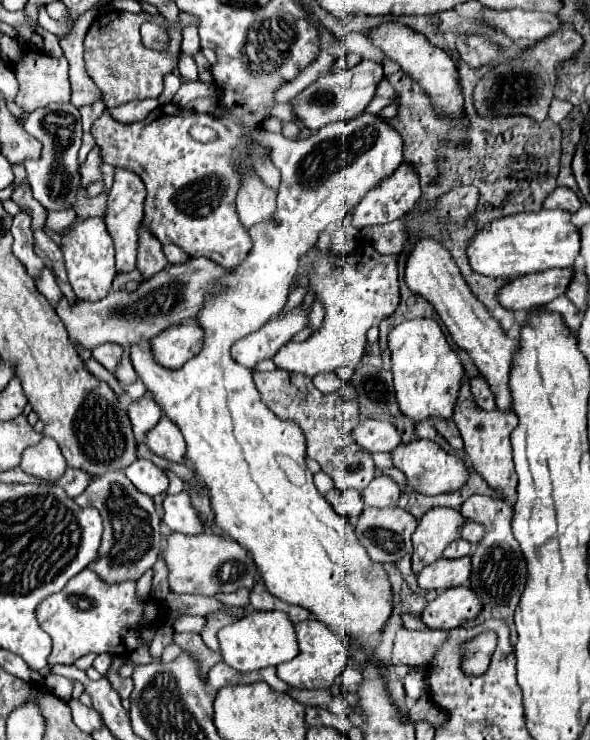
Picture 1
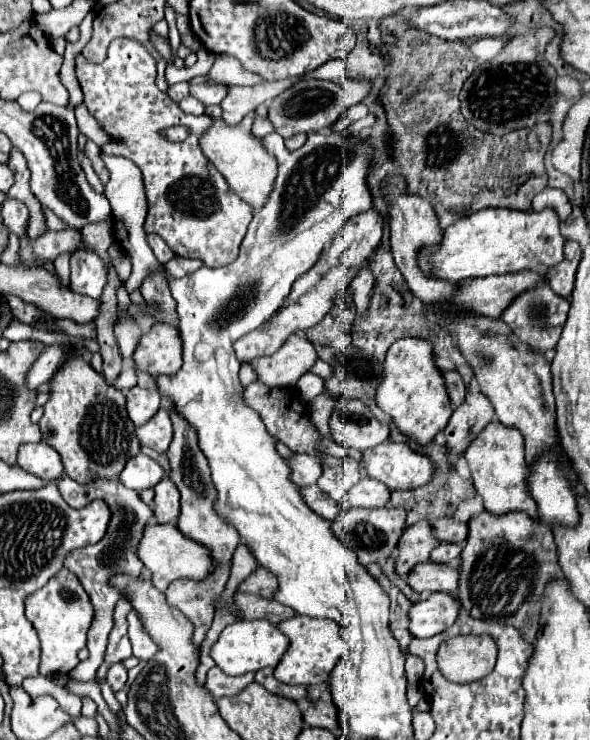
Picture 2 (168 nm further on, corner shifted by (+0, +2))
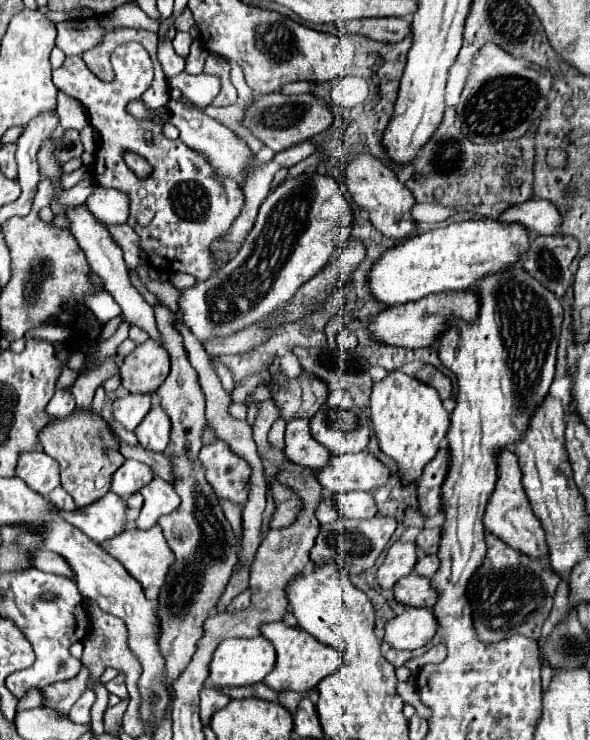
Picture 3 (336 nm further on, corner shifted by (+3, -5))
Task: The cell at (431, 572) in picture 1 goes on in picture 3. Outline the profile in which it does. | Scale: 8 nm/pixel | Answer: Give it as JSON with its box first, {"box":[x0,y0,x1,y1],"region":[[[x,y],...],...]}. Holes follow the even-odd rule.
{"box":[393,573,439,607],"region":[[[417,573],[399,579],[393,587],[393,593],[399,603],[413,605],[413,607],[431,607],[439,601],[439,593],[433,589],[431,579],[421,577]]]}

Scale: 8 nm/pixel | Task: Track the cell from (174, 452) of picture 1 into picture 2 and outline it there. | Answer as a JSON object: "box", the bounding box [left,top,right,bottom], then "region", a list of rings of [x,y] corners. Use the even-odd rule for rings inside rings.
{"box":[136,408,172,452],"region":[[[160,408],[154,418],[150,418],[146,424],[136,428],[136,434],[142,444],[154,448],[156,452],[166,452],[172,442],[172,422],[166,408]]]}

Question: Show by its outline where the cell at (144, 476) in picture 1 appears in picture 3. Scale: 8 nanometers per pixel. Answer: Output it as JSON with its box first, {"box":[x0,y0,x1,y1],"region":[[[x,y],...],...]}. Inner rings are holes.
{"box":[111,459,153,499],"region":[[[127,459],[113,475],[113,483],[111,483],[111,491],[117,493],[121,499],[131,497],[133,493],[137,493],[143,485],[153,481],[153,471],[149,465],[135,461],[135,459]]]}

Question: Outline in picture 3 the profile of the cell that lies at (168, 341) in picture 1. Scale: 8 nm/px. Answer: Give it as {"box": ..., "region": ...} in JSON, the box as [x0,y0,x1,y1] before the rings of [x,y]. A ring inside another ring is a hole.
{"box":[121,339,169,393],"region":[[[147,339],[129,353],[121,365],[123,387],[129,393],[155,393],[169,375],[169,353]]]}

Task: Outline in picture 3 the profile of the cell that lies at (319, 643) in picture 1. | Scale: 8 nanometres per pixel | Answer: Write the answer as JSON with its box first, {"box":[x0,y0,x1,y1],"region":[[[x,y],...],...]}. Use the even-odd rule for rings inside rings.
{"box":[261,623,341,691],"region":[[[271,623],[271,625],[263,625],[261,635],[267,637],[277,651],[277,669],[271,671],[263,679],[263,683],[267,683],[267,687],[275,691],[309,691],[317,687],[321,679],[335,673],[335,669],[339,669],[341,665],[341,653],[337,649],[323,645],[301,627],[287,627],[285,623]]]}

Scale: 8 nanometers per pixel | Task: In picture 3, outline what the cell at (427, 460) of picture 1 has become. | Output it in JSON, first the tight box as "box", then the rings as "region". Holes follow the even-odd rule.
{"box":[317,451,389,493],"region":[[[369,451],[351,455],[331,455],[329,463],[319,471],[317,481],[329,493],[343,491],[375,491],[389,481],[389,467]]]}

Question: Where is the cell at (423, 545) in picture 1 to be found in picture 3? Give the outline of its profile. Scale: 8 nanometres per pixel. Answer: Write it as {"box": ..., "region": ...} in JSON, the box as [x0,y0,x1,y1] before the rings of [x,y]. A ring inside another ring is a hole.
{"box":[377,541,419,589],"region":[[[395,541],[387,549],[387,557],[383,565],[377,571],[377,583],[383,589],[393,589],[393,585],[415,571],[415,565],[419,561],[419,547],[413,541]]]}

